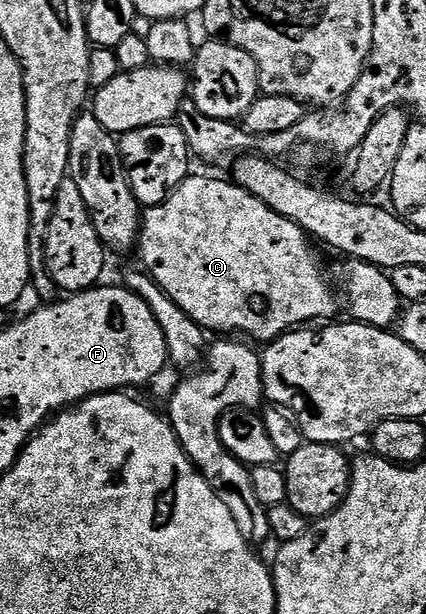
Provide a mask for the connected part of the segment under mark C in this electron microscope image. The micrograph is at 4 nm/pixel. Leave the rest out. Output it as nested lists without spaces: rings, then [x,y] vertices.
[[[189,175],[181,184],[159,205],[152,205],[142,214],[142,228],[139,231],[137,242],[137,254],[143,260],[142,268],[150,274],[152,280],[156,282],[171,297],[173,303],[179,305],[181,309],[188,313],[193,320],[204,331],[219,333],[215,335],[242,335],[252,342],[263,341],[270,343],[282,337],[292,327],[303,327],[308,323],[323,323],[338,311],[339,305],[335,302],[335,293],[331,290],[331,281],[327,278],[327,273],[323,270],[323,265],[319,262],[319,253],[314,249],[312,238],[307,236],[305,230],[300,225],[293,223],[288,217],[277,215],[268,207],[260,197],[255,197],[249,191],[245,191],[240,185],[236,185],[234,180],[222,181],[219,177],[195,177]]]

